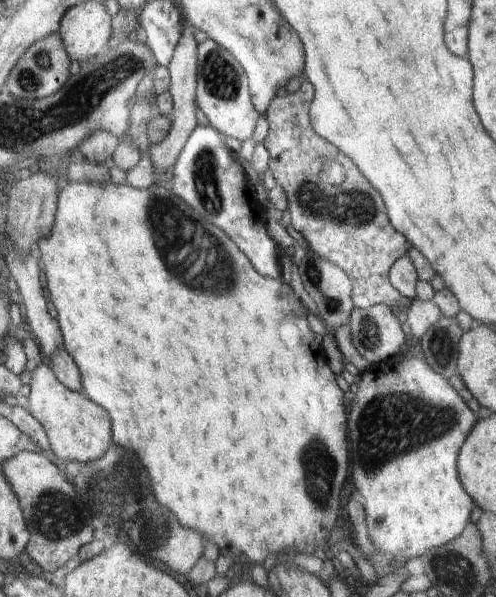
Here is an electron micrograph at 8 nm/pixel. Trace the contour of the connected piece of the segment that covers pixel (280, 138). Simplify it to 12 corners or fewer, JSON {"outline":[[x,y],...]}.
{"outline":[[306,75],[266,111],[269,169],[291,226],[367,309],[412,300],[408,251],[380,193],[308,109]]}

